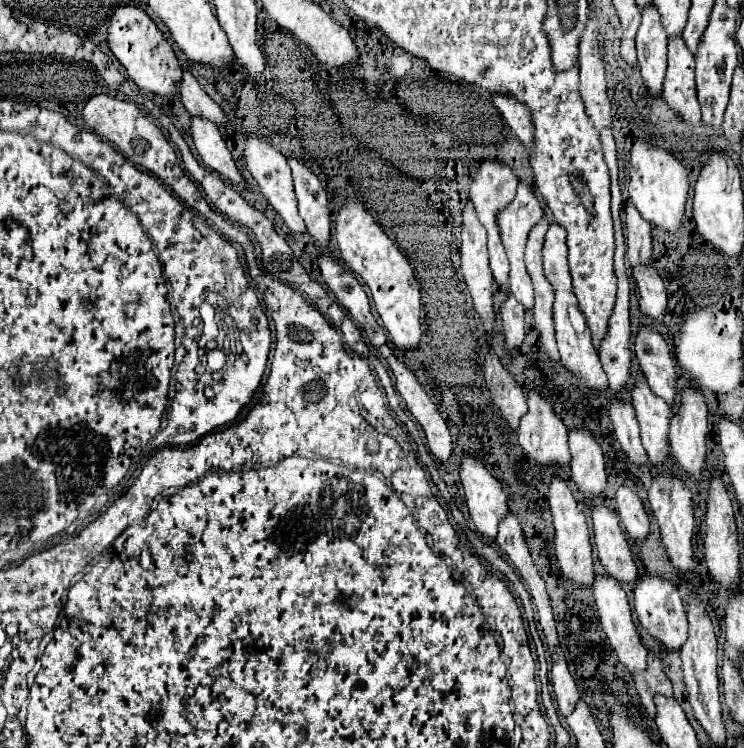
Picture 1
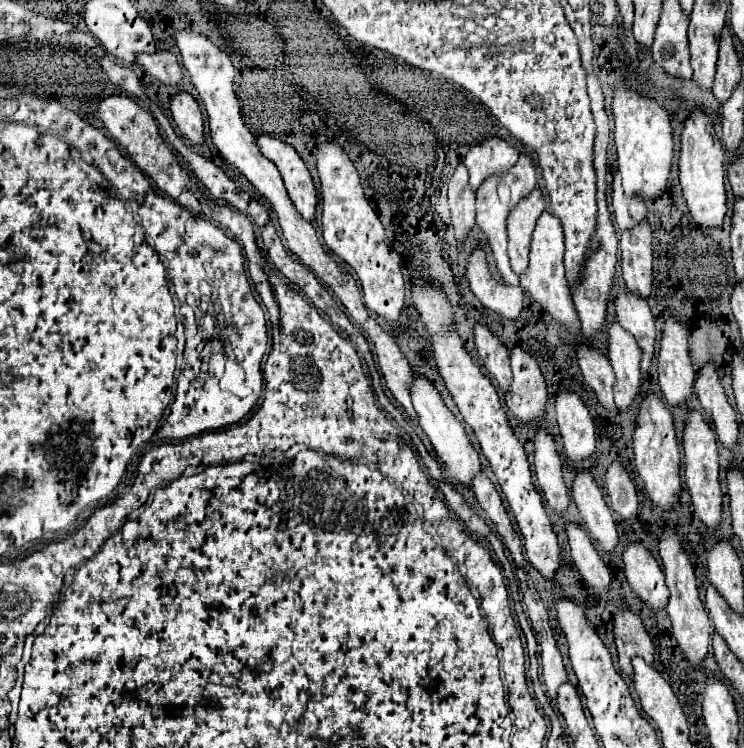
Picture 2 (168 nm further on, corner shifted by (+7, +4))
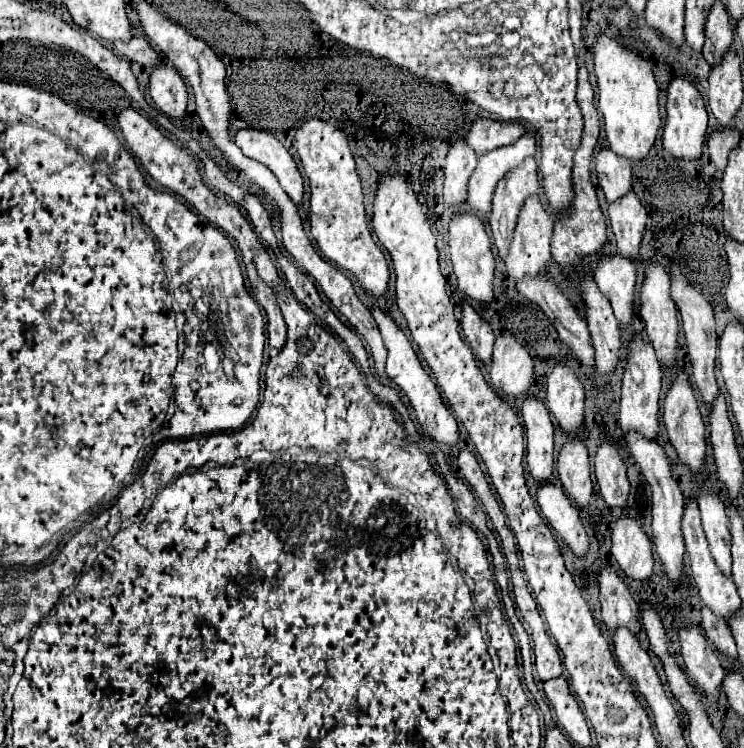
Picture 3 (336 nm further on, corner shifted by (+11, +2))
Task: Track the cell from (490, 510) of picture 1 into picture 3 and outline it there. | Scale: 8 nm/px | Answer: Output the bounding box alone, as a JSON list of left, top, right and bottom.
[370,307,458,445]

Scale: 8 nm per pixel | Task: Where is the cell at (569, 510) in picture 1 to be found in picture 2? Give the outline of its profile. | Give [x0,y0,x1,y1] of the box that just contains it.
[534,431,570,515]

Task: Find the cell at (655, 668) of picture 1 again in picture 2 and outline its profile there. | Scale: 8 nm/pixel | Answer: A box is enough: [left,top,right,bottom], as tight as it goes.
[614,611,654,679]

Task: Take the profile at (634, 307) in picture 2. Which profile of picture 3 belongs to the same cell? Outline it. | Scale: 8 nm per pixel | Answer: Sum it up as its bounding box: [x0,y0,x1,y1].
[594,253,636,325]

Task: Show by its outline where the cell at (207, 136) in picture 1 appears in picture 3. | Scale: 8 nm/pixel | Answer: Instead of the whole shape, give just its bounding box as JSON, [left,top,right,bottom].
[150,67,186,117]

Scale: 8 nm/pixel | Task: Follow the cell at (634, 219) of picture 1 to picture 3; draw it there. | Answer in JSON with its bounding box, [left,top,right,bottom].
[594,149,632,203]

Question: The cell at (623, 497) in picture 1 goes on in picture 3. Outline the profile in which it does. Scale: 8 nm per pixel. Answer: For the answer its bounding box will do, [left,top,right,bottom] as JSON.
[594,443,630,507]

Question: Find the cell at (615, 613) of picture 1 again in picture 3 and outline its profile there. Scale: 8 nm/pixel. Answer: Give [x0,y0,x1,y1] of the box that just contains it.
[536,483,588,557]

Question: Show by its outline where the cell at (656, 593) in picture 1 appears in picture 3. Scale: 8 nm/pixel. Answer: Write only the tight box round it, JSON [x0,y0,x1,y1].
[612,515,652,581]

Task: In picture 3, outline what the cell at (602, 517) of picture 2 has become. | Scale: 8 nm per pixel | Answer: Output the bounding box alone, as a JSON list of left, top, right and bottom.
[558,441,592,507]

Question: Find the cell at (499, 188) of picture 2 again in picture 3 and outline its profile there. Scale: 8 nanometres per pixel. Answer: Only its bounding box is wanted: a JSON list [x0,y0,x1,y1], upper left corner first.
[468,133,536,215]

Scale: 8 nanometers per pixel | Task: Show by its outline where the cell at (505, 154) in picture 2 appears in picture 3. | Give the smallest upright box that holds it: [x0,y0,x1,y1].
[466,119,526,153]

